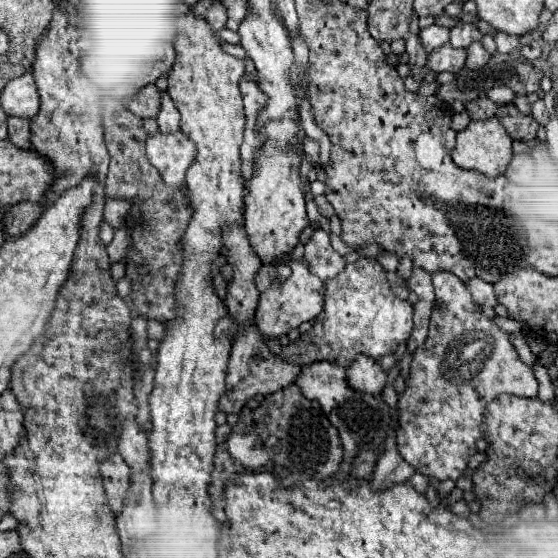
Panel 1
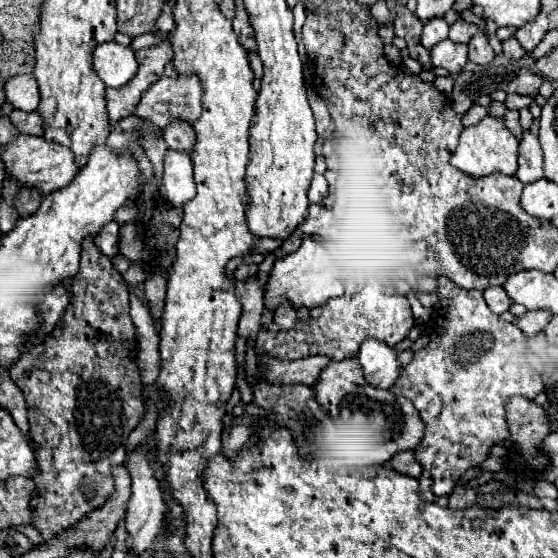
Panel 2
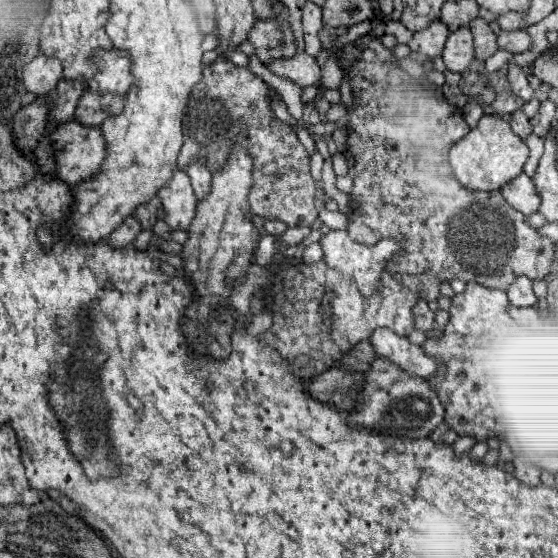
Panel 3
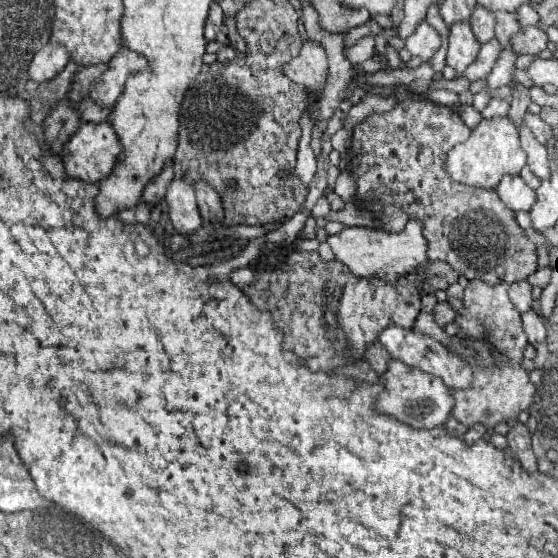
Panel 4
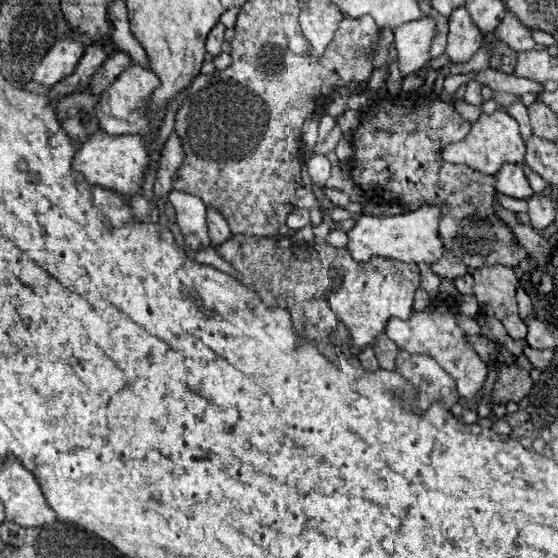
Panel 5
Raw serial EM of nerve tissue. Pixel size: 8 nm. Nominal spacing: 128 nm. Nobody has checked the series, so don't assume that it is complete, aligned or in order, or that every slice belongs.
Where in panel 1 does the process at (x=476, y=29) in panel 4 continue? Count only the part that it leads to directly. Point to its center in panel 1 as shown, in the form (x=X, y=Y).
(x=477, y=57)

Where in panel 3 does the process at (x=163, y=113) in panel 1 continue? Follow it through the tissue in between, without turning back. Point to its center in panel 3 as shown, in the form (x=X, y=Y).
(x=201, y=176)

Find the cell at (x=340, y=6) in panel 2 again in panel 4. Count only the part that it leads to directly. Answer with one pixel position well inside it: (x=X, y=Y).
(x=399, y=157)

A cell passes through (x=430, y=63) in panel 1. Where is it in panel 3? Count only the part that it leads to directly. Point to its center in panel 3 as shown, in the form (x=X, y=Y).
(x=458, y=54)

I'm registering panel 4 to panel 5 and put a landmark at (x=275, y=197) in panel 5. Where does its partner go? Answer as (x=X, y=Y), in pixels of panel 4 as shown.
(x=273, y=189)

